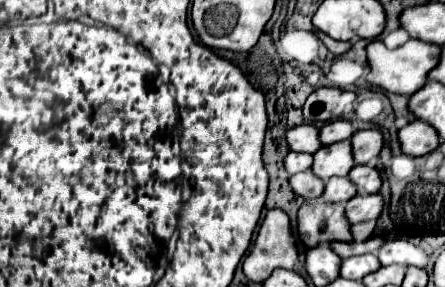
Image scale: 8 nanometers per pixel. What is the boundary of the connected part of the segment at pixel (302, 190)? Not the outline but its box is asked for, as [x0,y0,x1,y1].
[289,170,325,198]

